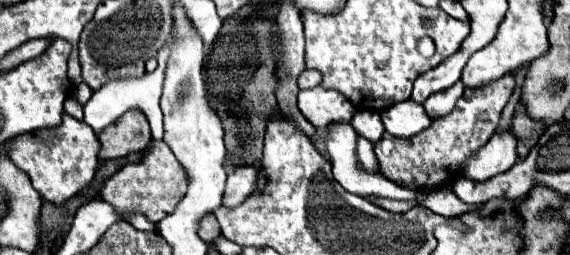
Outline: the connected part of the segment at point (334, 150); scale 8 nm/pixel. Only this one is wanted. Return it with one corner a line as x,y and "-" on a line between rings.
331,124
329,136
327,136
327,154
329,154
329,162
333,166
333,178
347,190
359,196
383,196
383,198
391,198
391,200
415,200
415,192
409,188
399,188
397,184
385,180
381,174
371,174
367,170
363,170
359,166
357,160
357,136
351,132
349,124

